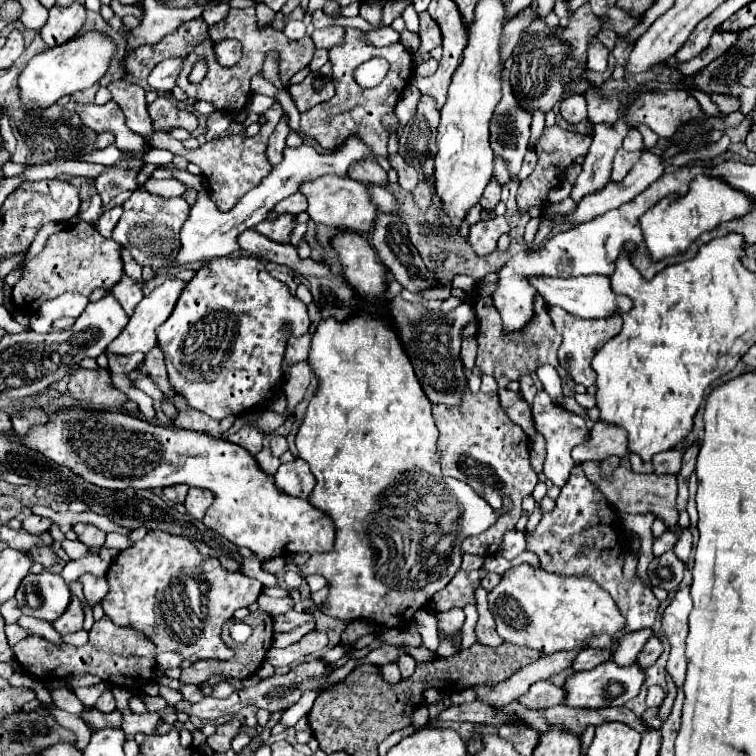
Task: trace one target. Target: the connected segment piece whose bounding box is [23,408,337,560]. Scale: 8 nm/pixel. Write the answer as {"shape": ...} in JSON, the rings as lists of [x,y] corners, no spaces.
{"shape":[[[71,408],[49,416],[49,422],[45,426],[35,426],[31,436],[27,436],[23,444],[41,452],[55,464],[69,466],[75,474],[79,474],[87,482],[101,488],[111,488],[111,490],[151,488],[153,490],[153,488],[165,488],[173,484],[207,488],[215,494],[215,500],[207,508],[203,522],[211,530],[219,532],[225,540],[237,546],[247,546],[261,560],[275,558],[275,556],[285,558],[297,552],[309,552],[309,554],[329,552],[335,544],[335,534],[337,534],[335,524],[323,510],[317,510],[315,506],[311,506],[309,500],[281,492],[275,486],[273,476],[265,474],[259,468],[257,460],[241,446],[235,446],[221,438],[213,438],[203,432],[161,428],[145,420],[139,420],[135,416],[129,416],[125,412],[91,412],[91,410]]]}

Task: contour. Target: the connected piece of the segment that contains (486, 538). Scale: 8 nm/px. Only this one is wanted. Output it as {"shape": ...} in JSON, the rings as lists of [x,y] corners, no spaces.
{"shape":[[[469,392],[463,394],[463,406],[433,406],[433,418],[435,418],[435,426],[439,430],[439,440],[437,440],[437,448],[441,454],[441,472],[443,476],[453,476],[457,480],[467,482],[479,496],[483,496],[489,504],[495,504],[497,510],[503,508],[503,498],[511,500],[511,510],[499,516],[499,522],[495,522],[495,526],[491,526],[491,530],[485,530],[483,534],[475,536],[475,538],[467,538],[461,546],[463,552],[469,554],[477,554],[477,556],[485,556],[491,558],[499,552],[499,546],[503,542],[503,534],[513,530],[517,520],[521,518],[521,502],[525,496],[529,496],[537,484],[537,474],[531,468],[529,462],[529,438],[523,432],[521,426],[517,426],[515,422],[511,422],[507,418],[507,414],[503,412],[501,404],[499,404],[499,396],[497,392]]]}

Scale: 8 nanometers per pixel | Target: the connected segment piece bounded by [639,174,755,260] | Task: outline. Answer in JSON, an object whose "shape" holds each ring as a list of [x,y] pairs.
{"shape":[[[699,174],[689,182],[687,194],[665,196],[659,204],[649,208],[639,218],[645,248],[653,260],[665,260],[683,254],[703,232],[713,232],[721,222],[729,222],[749,214],[753,210],[753,204],[755,202],[747,192],[733,188],[721,178]]]}

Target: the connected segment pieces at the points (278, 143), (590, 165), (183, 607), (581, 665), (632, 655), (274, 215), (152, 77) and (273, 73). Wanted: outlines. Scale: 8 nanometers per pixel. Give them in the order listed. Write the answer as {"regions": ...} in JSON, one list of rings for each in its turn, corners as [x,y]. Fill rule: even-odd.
{"regions":[[[[279,120],[275,132],[269,138],[269,148],[267,148],[267,158],[271,166],[277,166],[283,160],[283,150],[285,150],[285,138],[289,134],[289,126],[287,120]]],[[[619,116],[615,124],[597,124],[593,132],[593,144],[583,162],[583,172],[573,184],[571,198],[579,202],[585,194],[601,190],[611,178],[611,162],[621,148],[623,138],[629,132],[629,124]]],[[[149,530],[143,540],[119,552],[119,556],[111,562],[107,570],[107,582],[109,582],[109,592],[101,604],[105,614],[115,624],[119,626],[131,624],[133,628],[151,636],[153,642],[159,644],[159,652],[175,650],[175,652],[181,652],[185,660],[189,658],[193,662],[205,660],[205,658],[219,658],[219,660],[233,658],[235,652],[221,640],[221,628],[227,620],[233,618],[233,612],[237,608],[253,604],[263,590],[263,585],[258,580],[245,576],[239,570],[229,572],[221,566],[217,558],[203,556],[185,536],[167,534],[163,530]],[[187,582],[193,582],[191,588],[195,590],[191,594],[193,594],[193,600],[197,598],[201,602],[201,606],[191,606],[189,590],[185,590]]],[[[581,650],[579,656],[573,660],[571,668],[573,670],[587,670],[587,668],[591,670],[595,664],[605,662],[609,658],[611,658],[611,654],[599,654],[599,650]]],[[[643,628],[639,632],[629,632],[619,640],[619,646],[613,652],[613,660],[619,666],[629,666],[635,662],[639,650],[645,646],[645,642],[651,638],[653,630],[651,628]]],[[[297,192],[297,194],[293,194],[293,196],[281,200],[281,202],[269,212],[267,220],[277,220],[281,214],[293,214],[293,216],[297,216],[297,214],[301,214],[301,212],[305,212],[305,210],[307,210],[307,200],[305,200],[305,196],[303,196],[301,192]]],[[[167,58],[159,62],[147,78],[149,86],[159,94],[169,94],[175,88],[175,82],[183,64],[185,64],[185,58]]],[[[269,52],[265,62],[263,62],[263,76],[277,88],[277,90],[285,90],[285,86],[281,84],[279,78],[279,54],[277,52]]]]}

